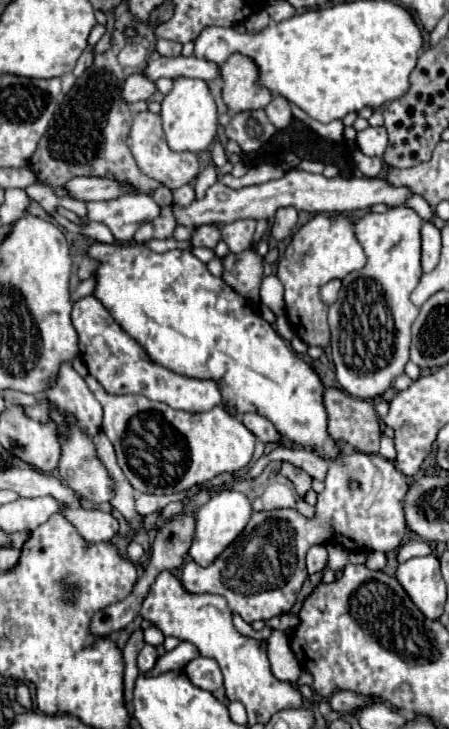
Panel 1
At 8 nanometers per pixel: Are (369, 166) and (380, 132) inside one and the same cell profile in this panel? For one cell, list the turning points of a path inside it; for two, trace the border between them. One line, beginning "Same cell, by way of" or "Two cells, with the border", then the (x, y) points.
Two cells, with the border (355, 148), (360, 149), (367, 157), (373, 156), (383, 159)

